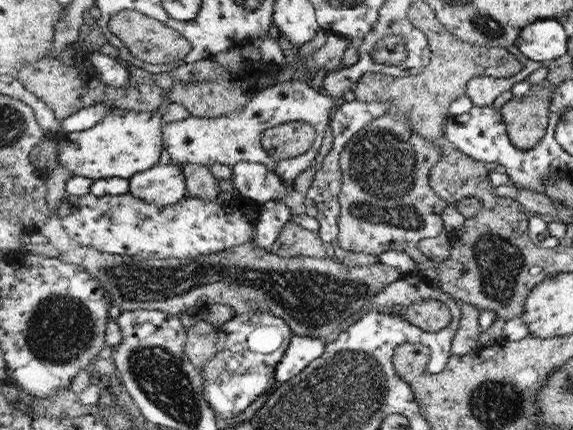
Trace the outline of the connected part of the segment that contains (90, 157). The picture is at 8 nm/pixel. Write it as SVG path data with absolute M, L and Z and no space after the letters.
M119 107L95 128L67 134L67 139L60 142L60 165L65 166L73 176L86 176L95 180L113 177L131 179L135 175L159 165L159 160L163 158L163 152L165 152L165 124L163 111L136 112Z

